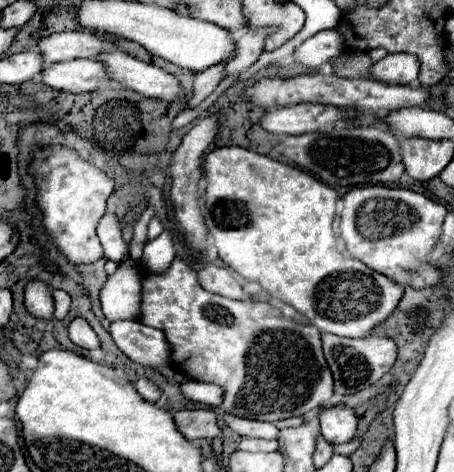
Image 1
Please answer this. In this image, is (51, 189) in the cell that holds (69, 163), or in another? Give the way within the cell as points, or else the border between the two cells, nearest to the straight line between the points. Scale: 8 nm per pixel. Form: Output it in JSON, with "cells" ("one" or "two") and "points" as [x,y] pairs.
{"cells":"one","points":[[79,178],[58,194]]}

